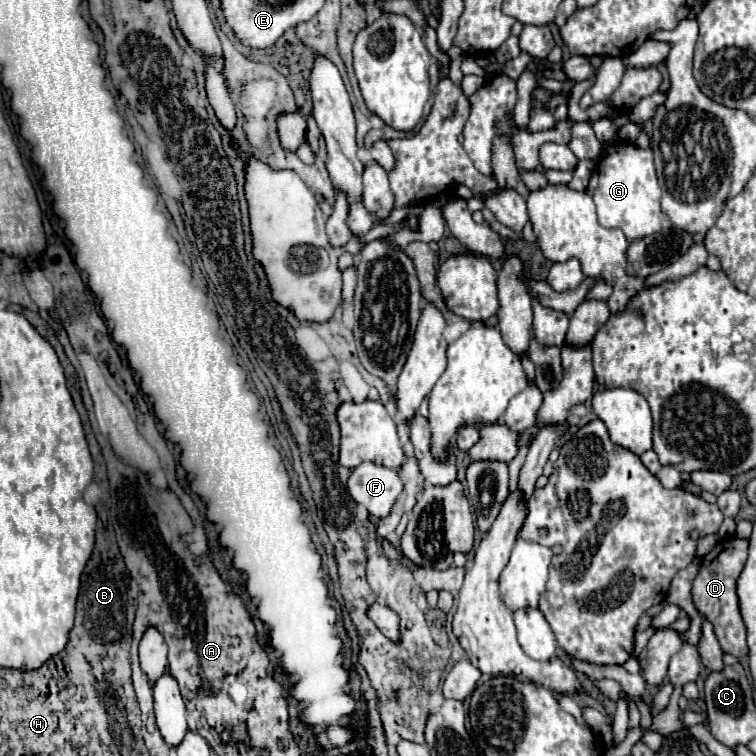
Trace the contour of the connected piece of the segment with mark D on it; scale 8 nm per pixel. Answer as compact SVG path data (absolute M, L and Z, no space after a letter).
M732 536L724 540L724 548L720 554L716 554L712 560L704 560L700 564L700 572L692 582L692 600L696 610L706 616L706 620L714 626L714 634L720 642L720 648L736 658L742 658L748 654L746 646L746 626L740 616L738 608L738 596L736 596L736 578L746 562L748 552L748 540Z

